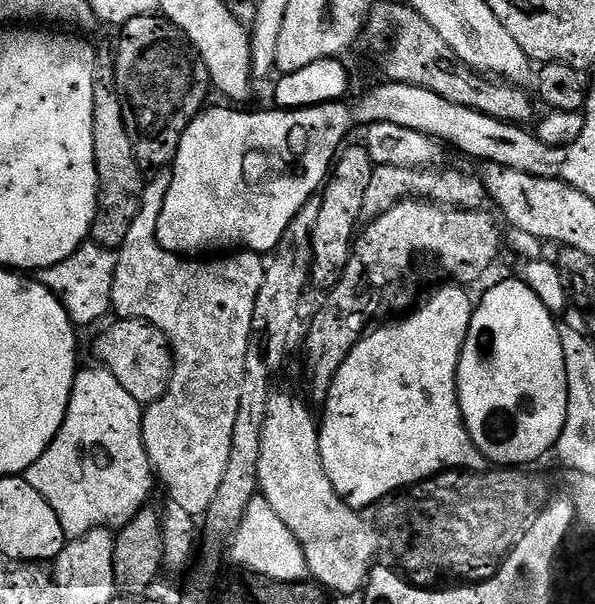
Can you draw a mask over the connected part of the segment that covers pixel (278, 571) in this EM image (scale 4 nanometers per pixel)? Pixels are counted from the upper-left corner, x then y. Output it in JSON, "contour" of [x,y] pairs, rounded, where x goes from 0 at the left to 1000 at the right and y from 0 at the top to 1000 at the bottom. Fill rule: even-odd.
{"contour":[[[429,823],[417,836],[407,864],[400,868],[400,877],[392,881],[383,919],[397,930],[408,932],[413,937],[408,940],[418,942],[425,950],[457,959],[464,965],[499,965],[513,960],[518,952],[504,896],[497,896],[484,869],[464,856],[457,836],[450,836],[450,829],[439,823]]]}

